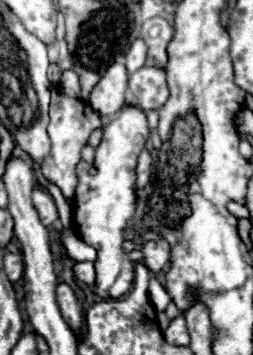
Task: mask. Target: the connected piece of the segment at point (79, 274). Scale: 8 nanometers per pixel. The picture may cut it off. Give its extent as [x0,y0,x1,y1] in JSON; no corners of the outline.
[74,262,96,286]

